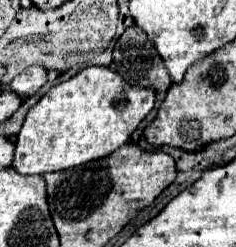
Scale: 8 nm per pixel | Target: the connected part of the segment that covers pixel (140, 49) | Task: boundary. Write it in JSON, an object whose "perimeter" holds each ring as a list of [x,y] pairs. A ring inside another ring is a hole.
{"perimeter":[[[137,25],[125,29],[125,33],[117,39],[111,67],[123,75],[127,83],[151,87],[155,93],[165,93],[171,85],[171,77],[163,67],[159,53]]]}

